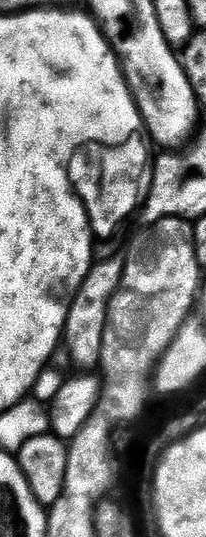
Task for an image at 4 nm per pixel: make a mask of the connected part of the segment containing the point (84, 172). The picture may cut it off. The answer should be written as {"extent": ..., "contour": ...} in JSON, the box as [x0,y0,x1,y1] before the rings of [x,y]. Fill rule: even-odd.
{"extent":[65,132,152,241],"contour":[[[141,132],[122,136],[115,142],[98,143],[98,138],[90,138],[90,142],[78,142],[78,146],[70,150],[70,158],[65,163],[66,186],[69,195],[76,196],[84,206],[95,239],[102,241],[115,237],[118,230],[114,218],[125,227],[134,210],[136,214],[139,209],[152,170],[149,148],[147,135]]]}

